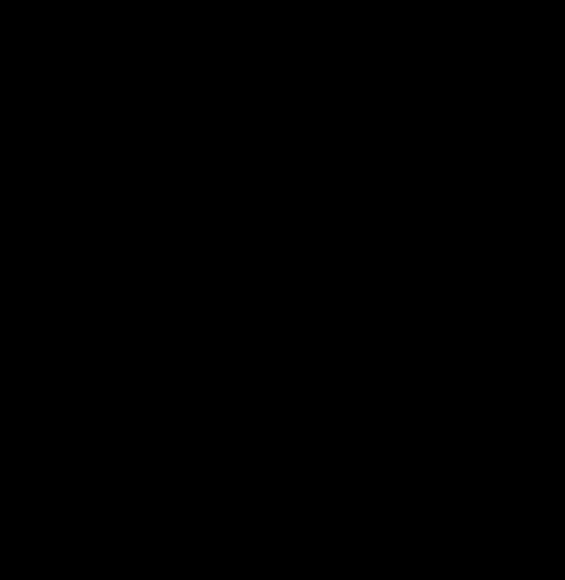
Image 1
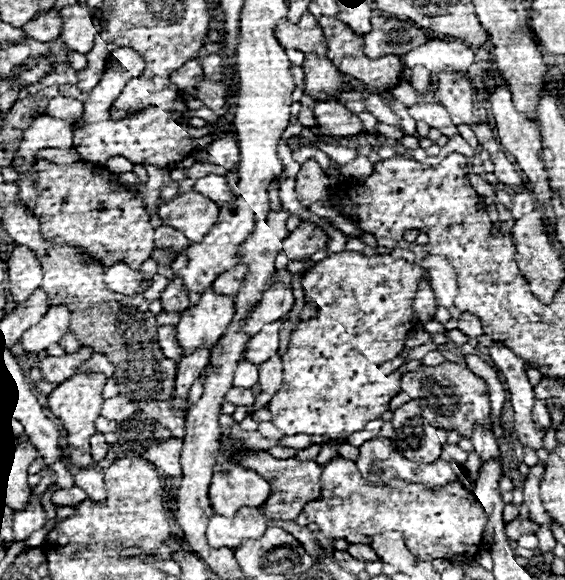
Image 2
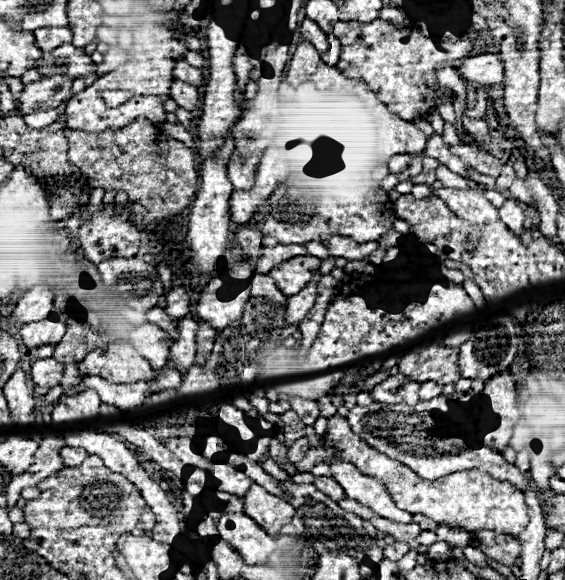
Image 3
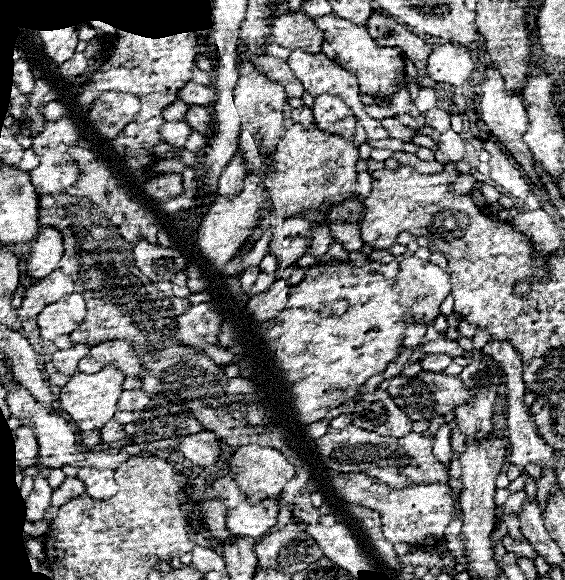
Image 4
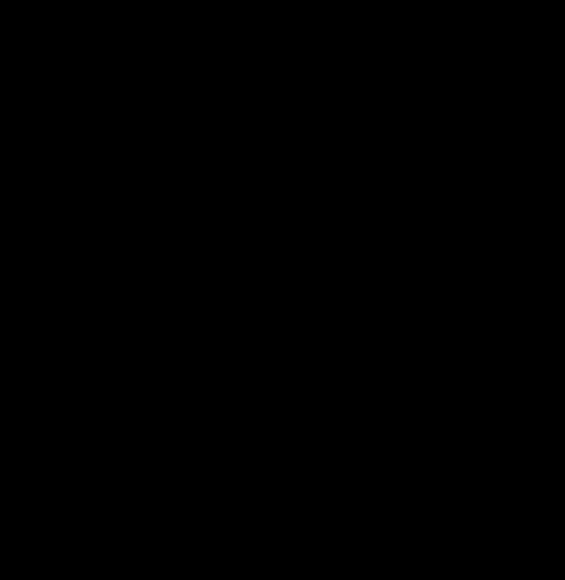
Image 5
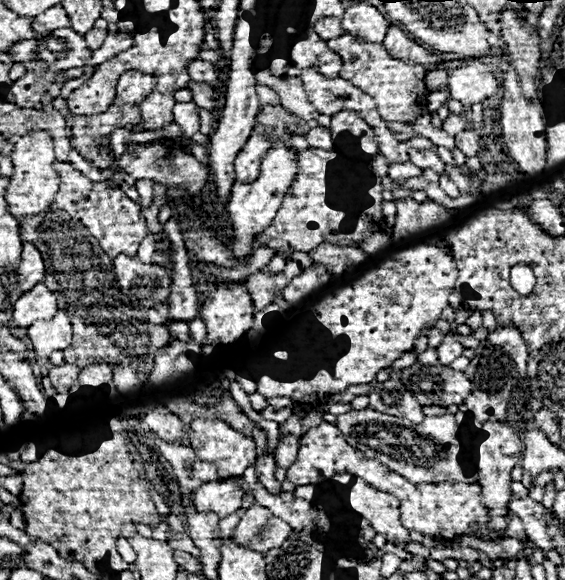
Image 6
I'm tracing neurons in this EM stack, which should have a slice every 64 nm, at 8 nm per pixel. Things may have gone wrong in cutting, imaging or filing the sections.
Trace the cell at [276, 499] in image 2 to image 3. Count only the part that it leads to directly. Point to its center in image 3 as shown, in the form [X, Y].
[298, 451]

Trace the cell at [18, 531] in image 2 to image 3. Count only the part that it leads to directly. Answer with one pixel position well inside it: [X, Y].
[16, 453]

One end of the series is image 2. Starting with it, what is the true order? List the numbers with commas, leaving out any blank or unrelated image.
2, 4, 6, 3

